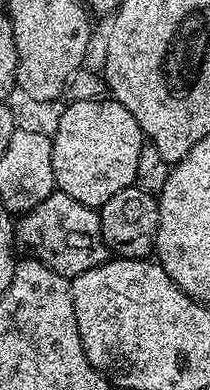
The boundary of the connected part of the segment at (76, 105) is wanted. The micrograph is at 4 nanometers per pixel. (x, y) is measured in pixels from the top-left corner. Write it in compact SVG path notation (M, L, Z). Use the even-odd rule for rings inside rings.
M113 99L92 100L86 102L71 101L65 106L63 114L60 115L59 127L52 136L52 171L54 172L54 184L56 189L66 195L70 195L77 202L86 204L94 210L101 210L104 203L108 203L108 199L112 199L112 195L116 195L116 191L124 191L130 185L134 184L136 179L136 163L140 159L140 151L144 144L142 136L142 128L136 123L136 119L132 119L132 114L128 112L128 107L124 107L121 103Z

